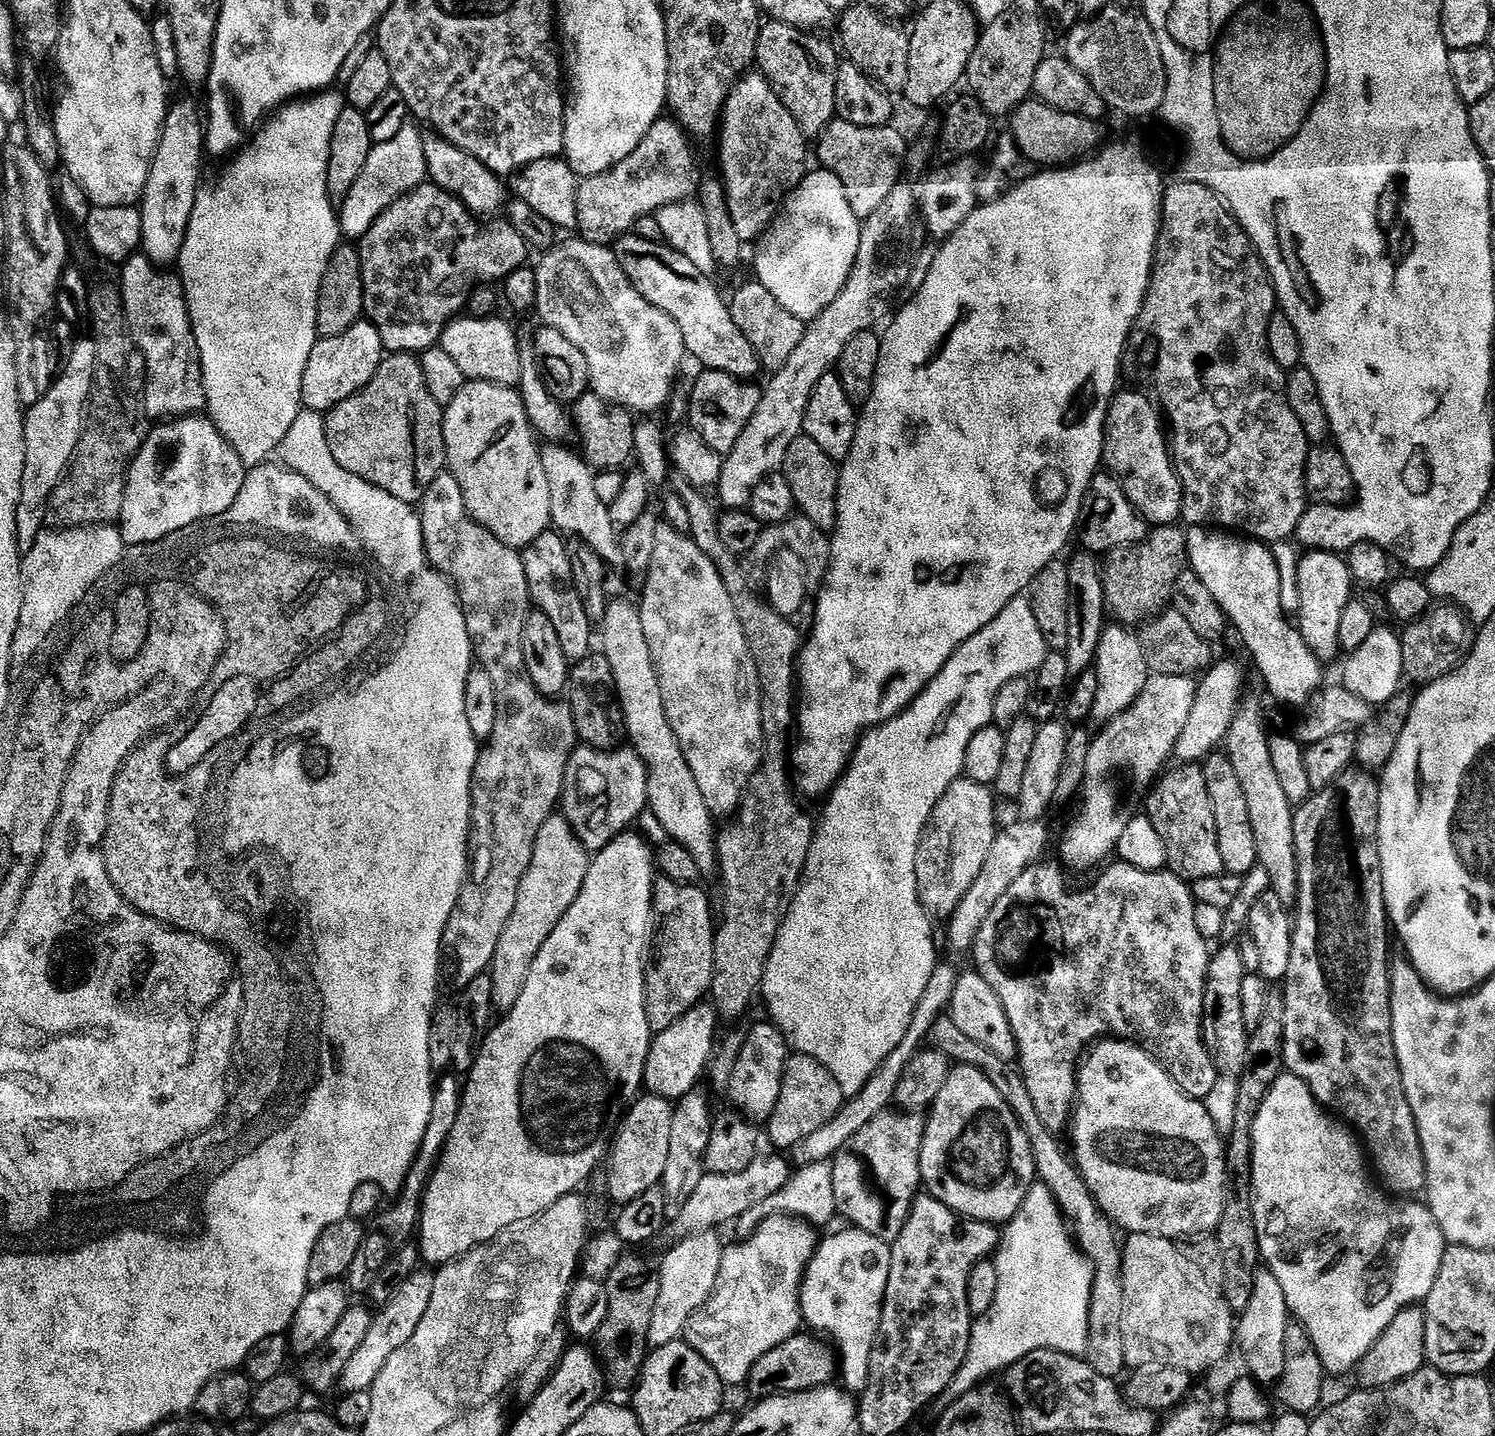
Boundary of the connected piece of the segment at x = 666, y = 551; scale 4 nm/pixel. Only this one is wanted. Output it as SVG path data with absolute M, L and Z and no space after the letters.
M668 522L661 523L654 534L654 554L650 559L648 575L644 579L642 591L644 591L644 597L638 600L642 631L645 632L646 643L650 646L650 658L654 658L658 686L662 686L662 702L666 706L666 719L678 738L678 746L682 746L682 754L686 754L686 762L690 766L691 772L694 773L694 779L698 782L698 790L702 790L702 798L706 798L706 806L712 812L713 817L720 818L720 816L728 815L731 817L739 809L740 801L744 798L744 791L748 789L748 783L760 769L766 755L758 670L754 666L754 658L746 646L746 634L742 634L742 626L738 626L738 614L734 614L734 602L730 602L730 594L726 594L726 586L722 586L722 578L718 574L714 562L710 562L710 558L706 558L706 554L702 554L702 550L698 550L698 546L692 541L691 536L677 532Z

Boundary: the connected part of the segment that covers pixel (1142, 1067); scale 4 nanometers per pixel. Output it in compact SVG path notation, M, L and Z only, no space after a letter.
M1104 1038L1083 1057L1076 1077L1076 1102L1074 1117L1070 1122L1071 1132L1072 1144L1076 1147L1075 1167L1083 1176L1086 1186L1092 1191L1092 1197L1096 1199L1100 1211L1112 1221L1117 1229L1125 1228L1125 1233L1128 1234L1154 1234L1173 1242L1181 1238L1195 1238L1201 1234L1215 1233L1218 1222L1222 1218L1225 1141L1215 1128L1210 1114L1207 1113L1204 1101L1187 1096L1174 1082L1174 1078L1170 1078L1166 1069L1149 1052L1145 1052L1144 1049L1126 1040Z

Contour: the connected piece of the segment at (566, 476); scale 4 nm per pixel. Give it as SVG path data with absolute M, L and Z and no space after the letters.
M548 442L540 448L542 470L550 485L550 514L552 523L561 533L586 542L605 562L618 556L618 529L611 524L608 506L604 505L594 490L597 473L588 465L579 451L563 448L560 442Z

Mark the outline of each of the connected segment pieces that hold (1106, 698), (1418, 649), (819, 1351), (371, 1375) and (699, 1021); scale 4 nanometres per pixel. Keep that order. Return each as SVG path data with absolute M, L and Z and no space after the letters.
M1112 622L1105 627L1102 638L1098 642L1096 651L1096 663L1094 670L1098 674L1098 694L1094 697L1094 710L1091 714L1093 721L1097 720L1097 725L1109 724L1118 714L1122 714L1142 694L1142 686L1146 686L1149 678L1148 663L1144 646L1139 635L1135 631Z
M1440 602L1432 606L1428 611L1421 614L1412 623L1405 627L1404 633L1398 636L1400 642L1400 663L1405 677L1417 680L1417 685L1423 686L1432 683L1432 681L1442 678L1447 672L1452 672L1460 665L1461 660L1472 650L1472 641L1474 639L1474 628L1467 616L1455 606L1449 606L1447 603Z
M797 1334L790 1337L786 1342L782 1342L782 1346L774 1346L774 1350L770 1350L770 1354L762 1354L762 1358L758 1358L758 1362L754 1362L746 1381L746 1388L749 1388L756 1398L779 1396L785 1392L805 1392L811 1388L831 1385L835 1381L832 1380L835 1376L837 1379L837 1349L819 1335L804 1335Z
M419 1268L410 1278L406 1278L390 1298L381 1305L381 1308L373 1315L369 1333L366 1339L358 1346L357 1353L346 1362L342 1370L338 1388L341 1393L350 1394L360 1391L369 1391L378 1374L382 1372L383 1366L389 1360L390 1355L399 1347L404 1346L410 1340L422 1322L426 1309L430 1306L431 1295L434 1292L435 1273L428 1268Z
M701 1002L685 1016L678 1018L674 1026L666 1026L666 1030L655 1033L646 1058L643 1087L651 1095L661 1096L671 1102L680 1101L685 1094L695 1089L699 1076L703 1072L705 1075L706 1067L714 1055L716 1024L718 1017L715 1008L711 1003Z

